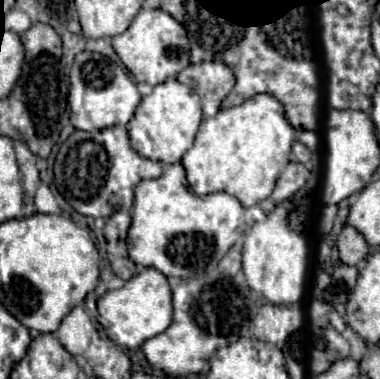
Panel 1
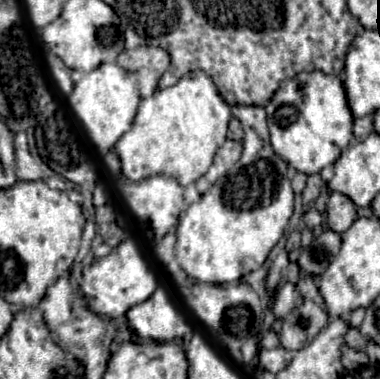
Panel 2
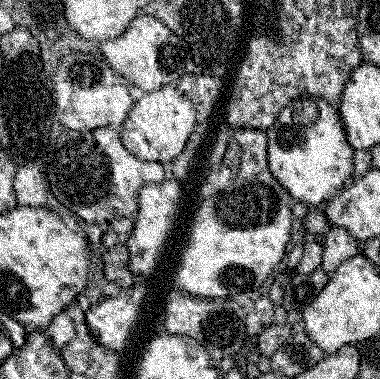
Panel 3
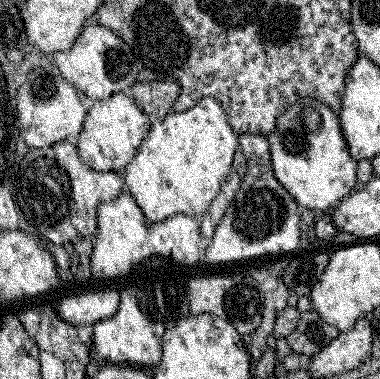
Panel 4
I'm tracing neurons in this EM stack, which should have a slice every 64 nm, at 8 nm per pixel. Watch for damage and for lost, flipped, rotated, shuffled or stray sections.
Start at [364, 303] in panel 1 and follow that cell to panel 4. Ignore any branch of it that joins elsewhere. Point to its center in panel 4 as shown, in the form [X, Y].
[354, 285]

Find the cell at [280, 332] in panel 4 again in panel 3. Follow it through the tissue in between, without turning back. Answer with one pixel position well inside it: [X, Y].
[275, 335]

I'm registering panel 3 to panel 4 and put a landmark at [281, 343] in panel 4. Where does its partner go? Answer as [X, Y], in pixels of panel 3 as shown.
[261, 367]

